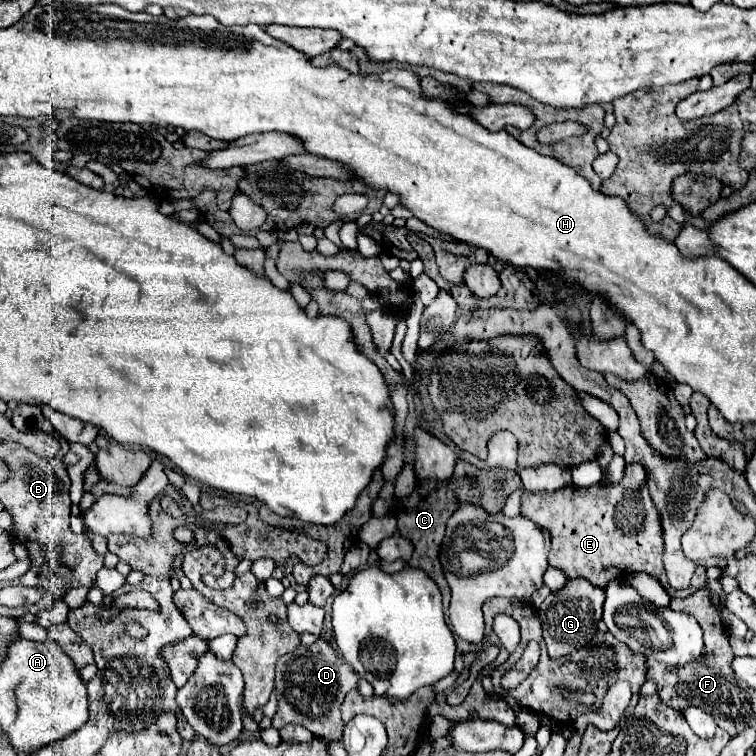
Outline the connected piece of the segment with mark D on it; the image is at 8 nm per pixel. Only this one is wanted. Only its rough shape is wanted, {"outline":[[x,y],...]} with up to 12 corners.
{"outline":[[324,638],[278,660],[272,726],[342,740],[358,674]]}

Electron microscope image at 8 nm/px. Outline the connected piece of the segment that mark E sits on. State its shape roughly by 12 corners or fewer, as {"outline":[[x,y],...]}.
{"outline":[[646,468],[618,484],[522,494],[550,566],[594,586],[648,572],[670,596]]}

